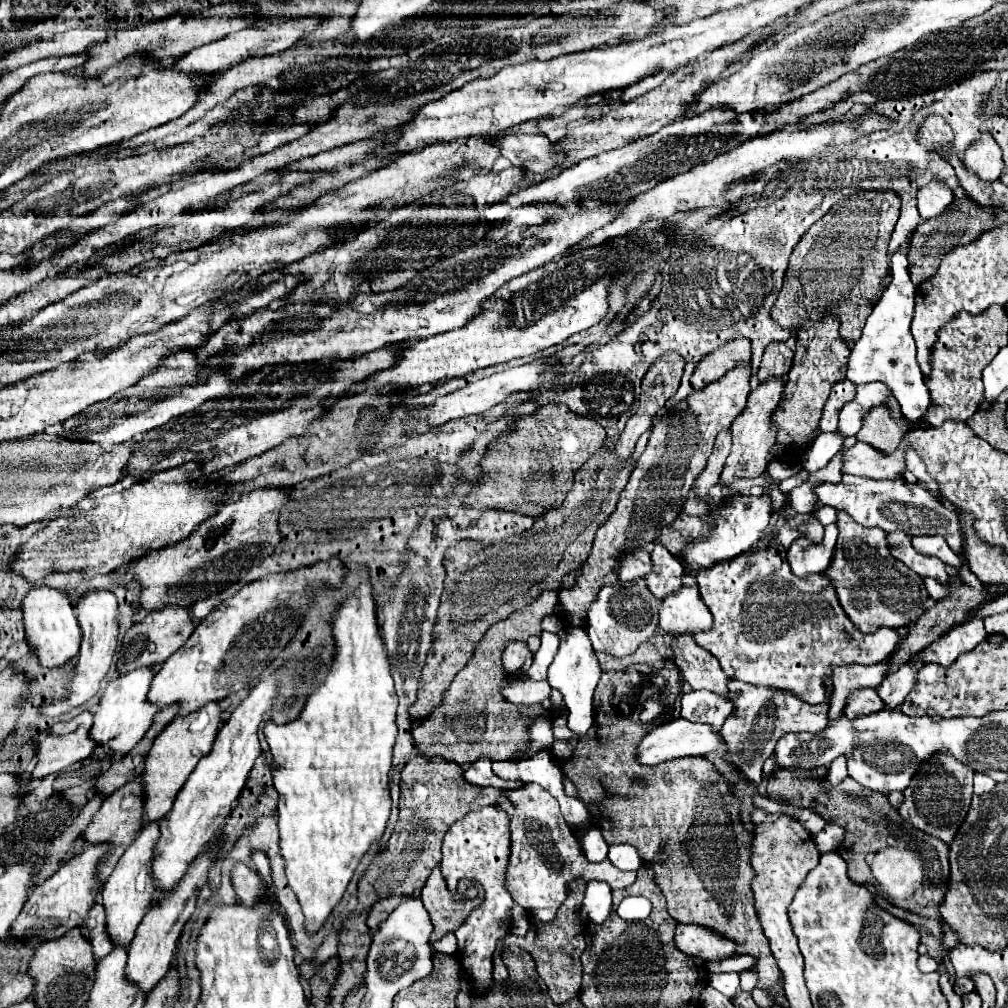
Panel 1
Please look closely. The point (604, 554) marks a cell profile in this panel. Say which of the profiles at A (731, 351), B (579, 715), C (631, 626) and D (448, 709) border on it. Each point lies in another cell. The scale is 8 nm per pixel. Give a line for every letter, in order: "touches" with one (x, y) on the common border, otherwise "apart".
A: touches (723, 375)
B: touches (574, 626)
C: touches (595, 599)
D: touches (569, 587)

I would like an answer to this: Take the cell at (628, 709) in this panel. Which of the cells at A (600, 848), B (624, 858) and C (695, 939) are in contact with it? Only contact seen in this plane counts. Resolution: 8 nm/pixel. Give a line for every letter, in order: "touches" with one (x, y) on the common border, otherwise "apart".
A: touches (601, 834)
B: touches (632, 847)
C: touches (714, 931)

